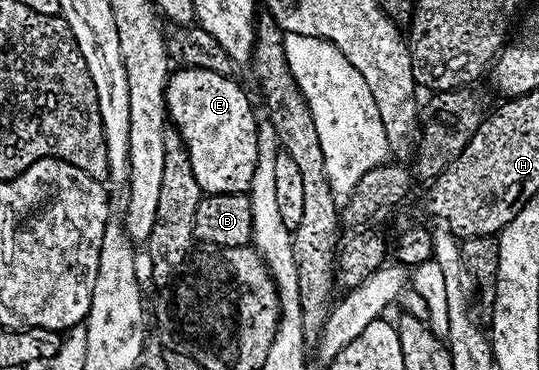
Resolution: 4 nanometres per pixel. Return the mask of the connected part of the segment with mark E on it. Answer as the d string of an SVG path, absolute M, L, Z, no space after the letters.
M184 65L178 68L170 74L169 83L165 86L165 110L168 122L177 128L187 145L195 181L199 181L202 192L210 195L248 192L257 160L258 116L253 115L253 107L244 89L236 83L236 78L218 71Z

